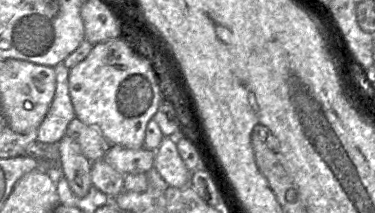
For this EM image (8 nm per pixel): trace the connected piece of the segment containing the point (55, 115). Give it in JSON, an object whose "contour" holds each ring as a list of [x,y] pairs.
{"contour":[[[58,63],[53,68],[56,88],[47,114],[38,127],[36,141],[41,143],[58,143],[66,135],[70,121],[76,117],[69,95],[69,69],[63,63]]]}

